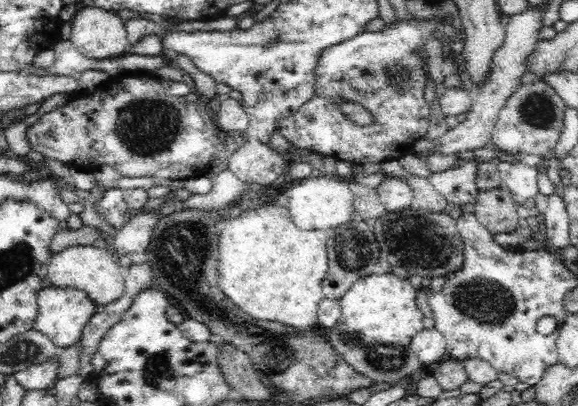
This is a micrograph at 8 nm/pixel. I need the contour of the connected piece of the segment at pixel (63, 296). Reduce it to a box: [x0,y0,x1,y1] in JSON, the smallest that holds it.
[33,287,98,350]

